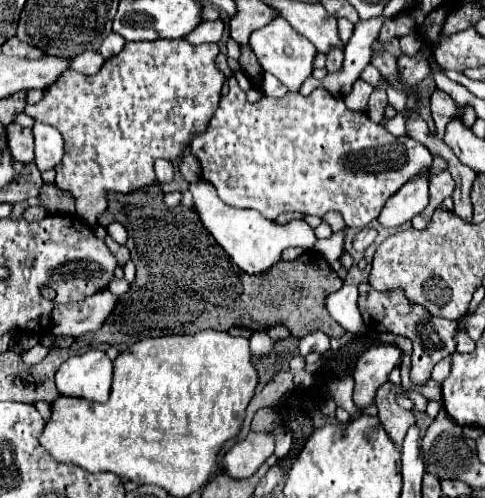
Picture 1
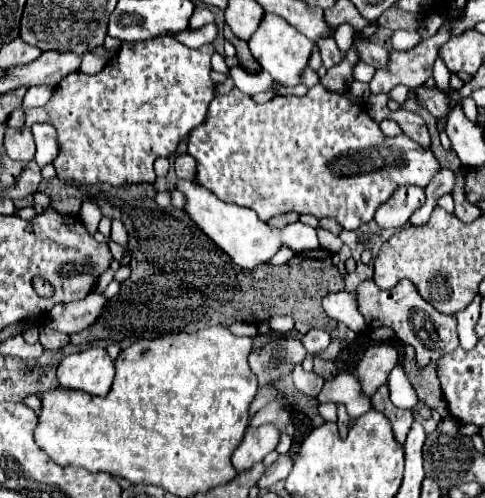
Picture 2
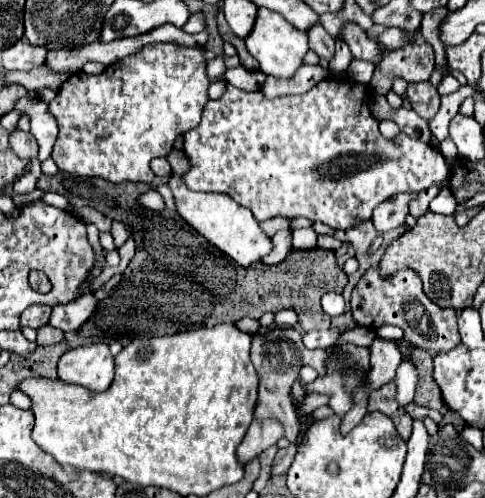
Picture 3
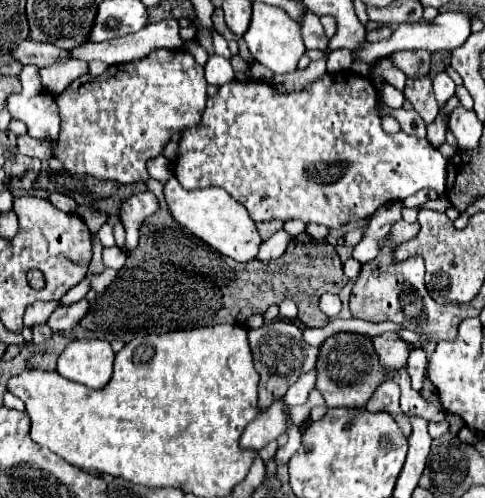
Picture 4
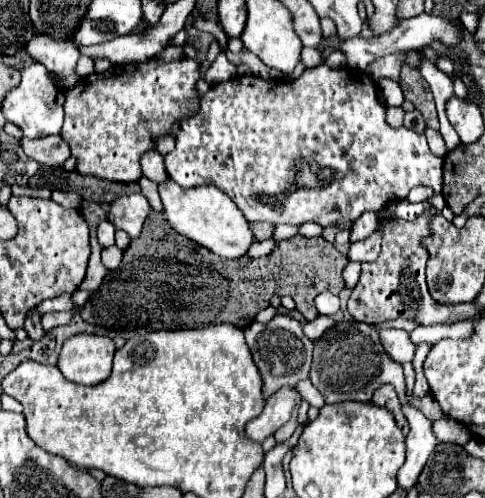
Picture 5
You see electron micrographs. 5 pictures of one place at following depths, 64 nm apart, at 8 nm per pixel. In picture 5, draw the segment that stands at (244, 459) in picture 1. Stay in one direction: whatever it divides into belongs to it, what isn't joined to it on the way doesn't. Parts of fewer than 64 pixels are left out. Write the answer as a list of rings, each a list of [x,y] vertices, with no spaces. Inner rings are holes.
[[[282,388],[276,392],[264,406],[262,414],[254,420],[250,420],[244,428],[246,438],[252,442],[262,444],[264,438],[274,436],[278,428],[282,428],[292,414],[292,408],[298,404],[298,392],[296,388]]]

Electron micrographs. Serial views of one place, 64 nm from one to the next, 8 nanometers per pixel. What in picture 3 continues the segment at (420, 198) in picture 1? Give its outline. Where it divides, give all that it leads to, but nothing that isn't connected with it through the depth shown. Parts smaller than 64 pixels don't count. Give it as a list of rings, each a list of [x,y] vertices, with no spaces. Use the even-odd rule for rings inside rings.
[[[406,192],[404,196],[392,196],[392,200],[386,200],[384,204],[380,204],[380,208],[376,208],[372,216],[376,230],[388,232],[392,228],[404,226],[406,216],[408,216],[408,206],[416,196],[418,196],[416,192]]]

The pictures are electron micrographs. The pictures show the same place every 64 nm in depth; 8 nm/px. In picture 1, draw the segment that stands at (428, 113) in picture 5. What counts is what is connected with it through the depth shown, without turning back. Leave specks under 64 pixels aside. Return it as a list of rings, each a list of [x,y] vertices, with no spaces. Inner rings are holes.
[[[436,90],[430,98],[430,108],[432,108],[432,118],[434,118],[434,124],[436,124],[436,134],[440,139],[444,138],[446,125],[452,118],[456,116],[462,116],[464,108],[460,108],[450,94],[442,92],[442,90]]]

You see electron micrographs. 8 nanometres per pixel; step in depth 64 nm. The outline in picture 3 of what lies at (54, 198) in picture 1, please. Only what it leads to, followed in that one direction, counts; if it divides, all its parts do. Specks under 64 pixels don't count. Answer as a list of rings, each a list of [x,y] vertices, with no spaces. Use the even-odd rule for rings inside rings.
[[[58,172],[56,176],[42,176],[38,188],[62,194],[68,200],[70,210],[92,206],[104,216],[116,216],[116,220],[132,228],[132,238],[136,242],[136,256],[130,260],[118,286],[112,288],[108,298],[100,300],[94,316],[78,332],[66,336],[72,346],[110,342],[112,338],[122,342],[136,336],[152,338],[204,326],[208,328],[222,322],[234,324],[244,316],[258,320],[264,312],[276,314],[282,308],[292,308],[298,314],[298,324],[304,332],[330,328],[330,316],[322,310],[320,298],[326,292],[342,292],[346,286],[346,274],[336,264],[332,250],[294,250],[278,266],[256,262],[244,268],[214,244],[206,242],[188,222],[184,222],[182,228],[182,216],[178,216],[176,210],[164,208],[154,212],[140,206],[138,196],[142,192],[134,190],[134,184],[116,186],[102,180],[96,180],[94,184],[92,178],[62,176]],[[128,202],[136,202],[130,206],[130,216]]]

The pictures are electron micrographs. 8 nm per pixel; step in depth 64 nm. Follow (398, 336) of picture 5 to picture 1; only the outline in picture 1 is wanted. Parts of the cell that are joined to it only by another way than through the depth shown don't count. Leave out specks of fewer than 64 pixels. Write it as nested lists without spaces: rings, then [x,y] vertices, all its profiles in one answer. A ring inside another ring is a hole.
[[[380,344],[364,352],[354,370],[354,404],[364,410],[374,404],[376,390],[388,380],[388,374],[400,362],[400,348]]]

